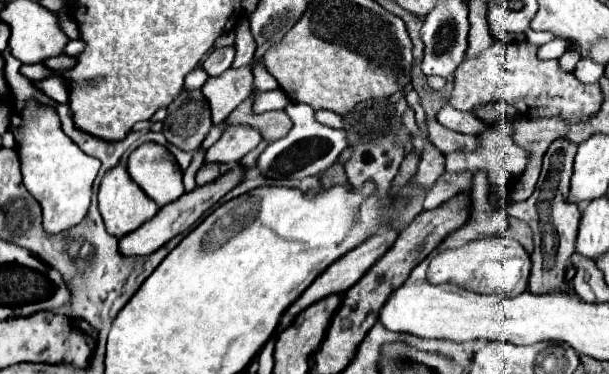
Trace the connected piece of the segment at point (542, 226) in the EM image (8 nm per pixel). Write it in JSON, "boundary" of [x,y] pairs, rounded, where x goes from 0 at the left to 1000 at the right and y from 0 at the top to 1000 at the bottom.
{"boundary":[[[911,377],[901,388],[895,420],[885,484],[878,495],[878,516],[865,537],[842,543],[833,553],[833,570],[839,580],[859,586],[875,612],[878,634],[878,671],[872,682],[875,719],[872,719],[872,751],[869,751],[869,783],[915,783],[915,778],[941,778],[928,757],[928,714],[934,703],[934,687],[944,676],[944,639],[951,612],[951,559],[947,548],[938,548],[928,537],[934,516],[934,479],[941,463],[941,425],[947,409],[947,388],[938,388],[934,377]]]}

